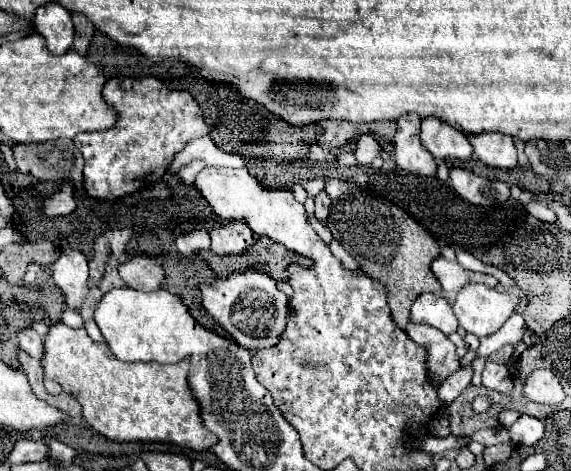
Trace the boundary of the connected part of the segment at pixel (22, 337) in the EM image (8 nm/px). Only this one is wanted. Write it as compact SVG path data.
M33 328L19 332L17 340L19 340L19 348L25 350L29 356L33 356L37 360L43 358L43 338Z

